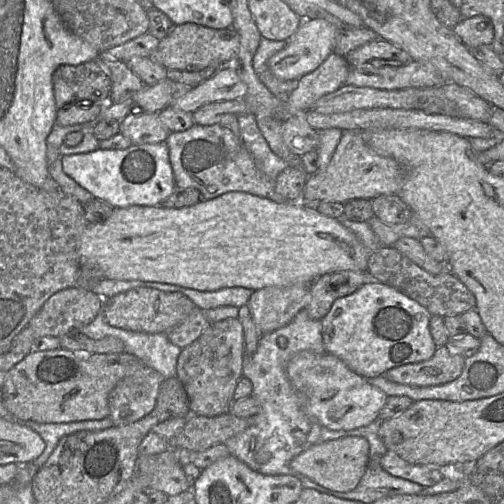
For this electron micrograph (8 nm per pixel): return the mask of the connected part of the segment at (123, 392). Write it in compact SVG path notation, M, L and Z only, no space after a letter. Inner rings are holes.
M143 366L120 380L109 395L109 417L114 427L132 424L155 407L164 377L155 369Z

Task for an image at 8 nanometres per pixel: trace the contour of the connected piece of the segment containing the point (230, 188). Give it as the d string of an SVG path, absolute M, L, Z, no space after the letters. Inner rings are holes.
M240 114L237 121L240 137L219 124L194 124L187 130L171 132L167 136L165 143L175 185L197 189L202 200L211 200L228 192L245 192L276 203L286 202L274 188L277 176L288 167L287 163L270 149L253 114Z

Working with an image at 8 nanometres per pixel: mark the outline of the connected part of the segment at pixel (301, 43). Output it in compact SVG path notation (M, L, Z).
M324 19L303 20L295 34L286 42L285 48L269 59L269 70L282 81L297 82L317 69L333 53L338 29L338 26Z

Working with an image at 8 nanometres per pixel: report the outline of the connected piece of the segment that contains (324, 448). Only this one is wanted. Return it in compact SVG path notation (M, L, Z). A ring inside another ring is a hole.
M345 437L316 444L290 462L290 467L316 484L336 492L349 492L357 487L369 464L369 445L362 437Z

